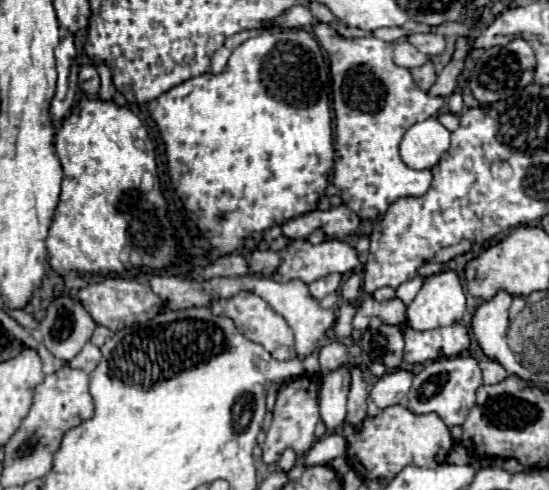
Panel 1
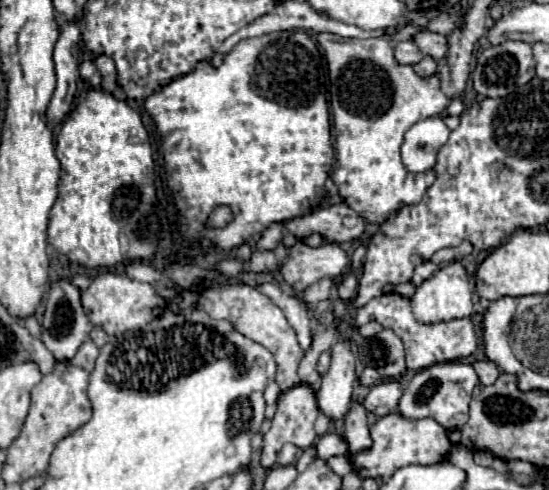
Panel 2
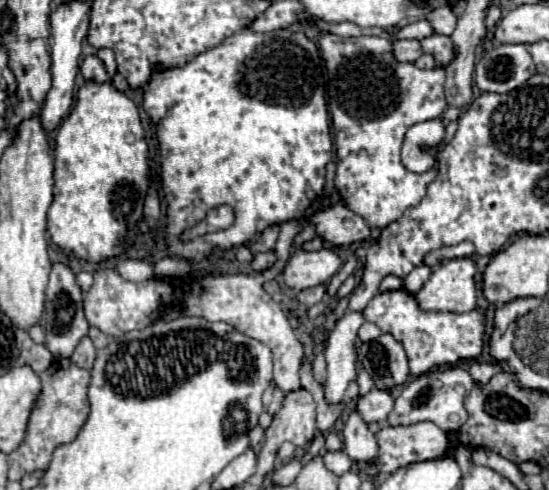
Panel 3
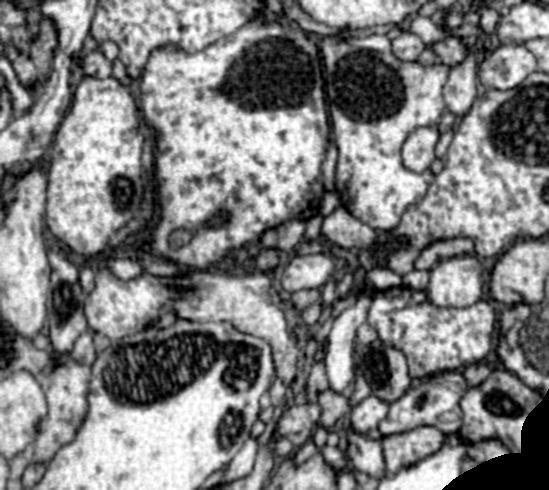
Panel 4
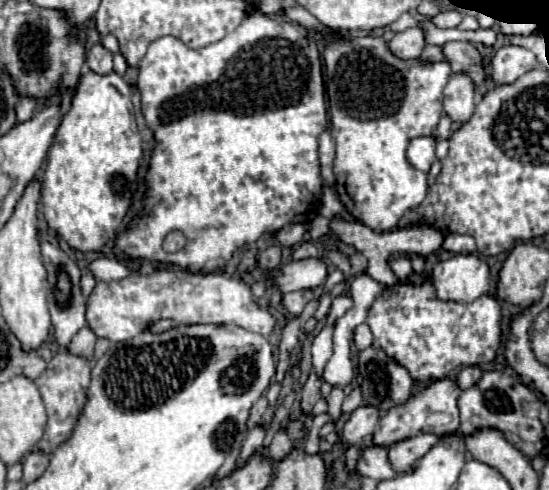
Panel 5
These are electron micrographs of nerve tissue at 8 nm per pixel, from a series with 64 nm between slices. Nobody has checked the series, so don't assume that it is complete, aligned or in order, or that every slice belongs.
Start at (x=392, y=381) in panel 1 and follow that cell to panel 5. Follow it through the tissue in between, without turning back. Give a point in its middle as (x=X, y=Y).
(x=364, y=421)

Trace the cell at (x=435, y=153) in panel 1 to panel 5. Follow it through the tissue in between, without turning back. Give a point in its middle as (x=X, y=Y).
(x=420, y=152)

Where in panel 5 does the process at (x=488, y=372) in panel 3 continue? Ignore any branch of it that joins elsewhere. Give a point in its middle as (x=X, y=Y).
(x=470, y=375)

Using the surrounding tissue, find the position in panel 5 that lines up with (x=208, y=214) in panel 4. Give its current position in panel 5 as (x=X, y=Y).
(x=208, y=214)

